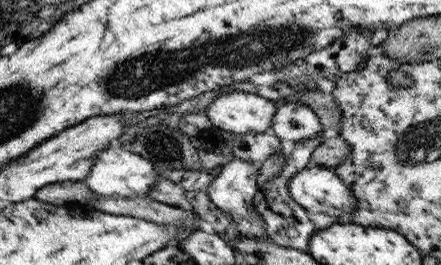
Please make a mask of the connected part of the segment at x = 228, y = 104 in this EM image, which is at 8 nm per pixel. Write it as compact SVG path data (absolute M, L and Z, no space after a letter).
M234 90L216 96L203 113L216 127L233 135L236 133L264 133L273 125L275 102L258 94Z

